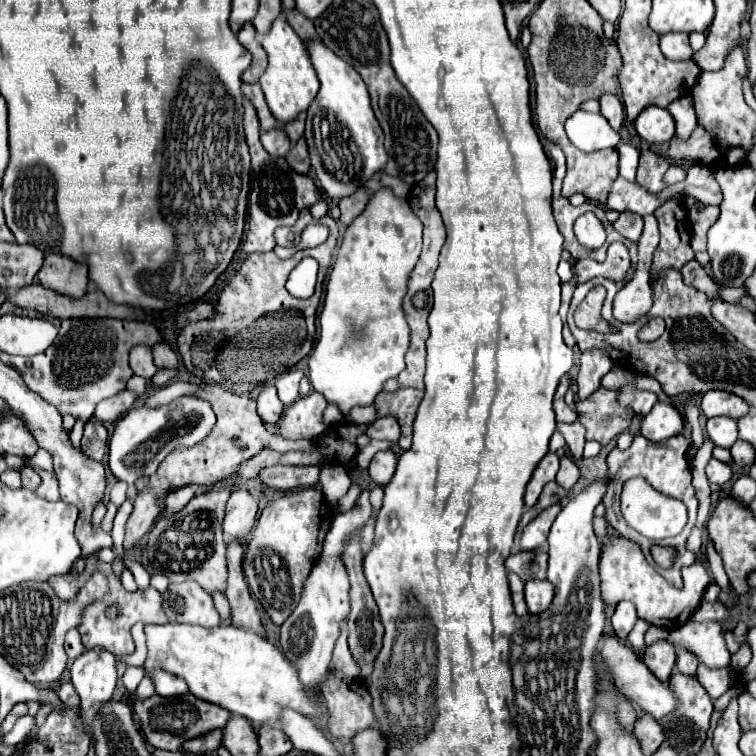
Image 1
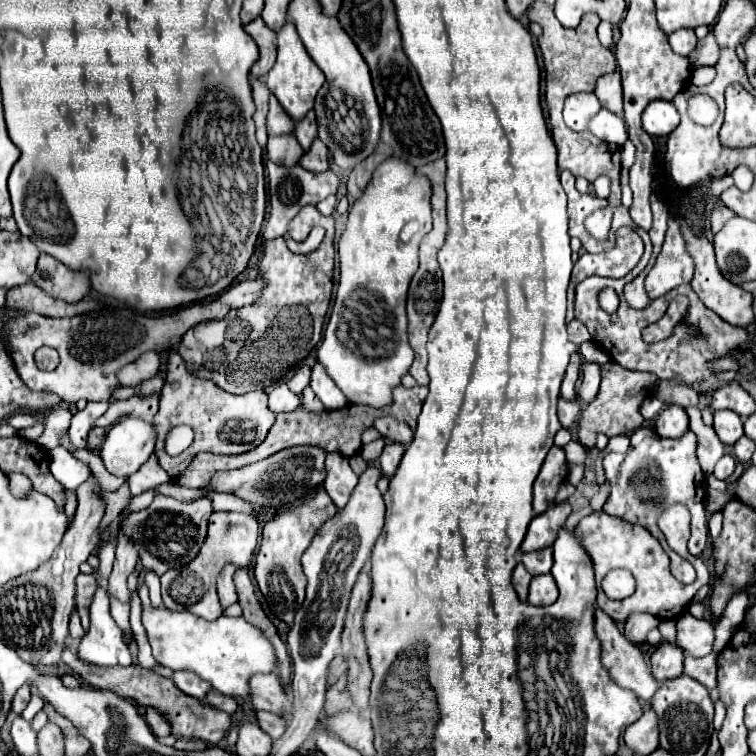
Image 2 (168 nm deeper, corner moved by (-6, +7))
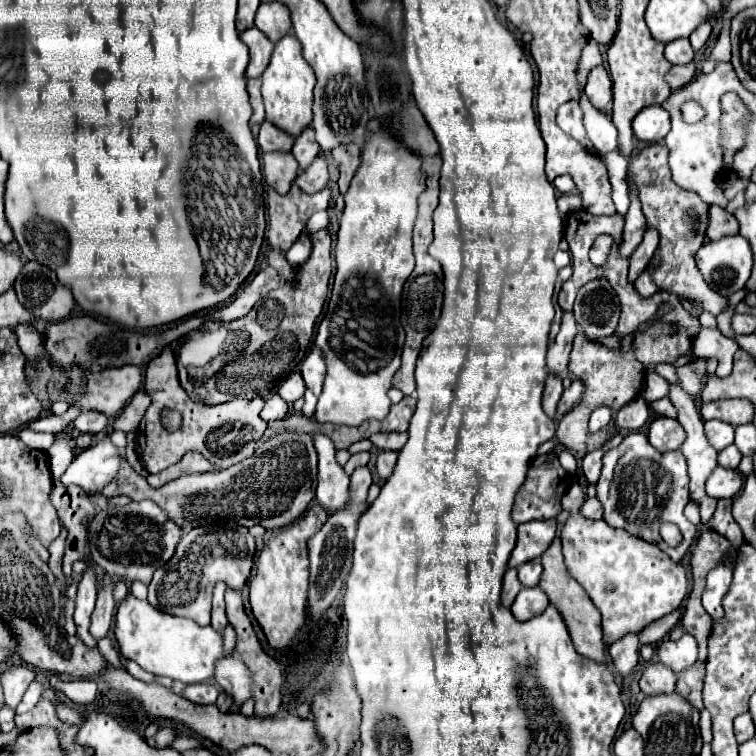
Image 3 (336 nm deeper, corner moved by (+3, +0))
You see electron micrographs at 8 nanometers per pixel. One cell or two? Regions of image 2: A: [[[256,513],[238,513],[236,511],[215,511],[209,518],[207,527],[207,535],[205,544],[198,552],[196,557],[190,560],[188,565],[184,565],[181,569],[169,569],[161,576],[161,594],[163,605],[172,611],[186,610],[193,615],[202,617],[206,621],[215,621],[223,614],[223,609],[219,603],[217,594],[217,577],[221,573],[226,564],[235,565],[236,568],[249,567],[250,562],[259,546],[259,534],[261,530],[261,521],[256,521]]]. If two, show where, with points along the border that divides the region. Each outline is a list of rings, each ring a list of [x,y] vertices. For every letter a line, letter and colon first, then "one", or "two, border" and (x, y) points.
A: one

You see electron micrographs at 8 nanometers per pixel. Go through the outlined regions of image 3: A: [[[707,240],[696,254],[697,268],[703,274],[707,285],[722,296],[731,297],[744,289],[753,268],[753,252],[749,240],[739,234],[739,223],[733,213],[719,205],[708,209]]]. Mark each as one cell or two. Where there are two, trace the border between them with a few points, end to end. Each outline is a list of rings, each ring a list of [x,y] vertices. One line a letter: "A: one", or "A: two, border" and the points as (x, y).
A: two, border (738, 233), (730, 233), (722, 235), (717, 239), (707, 240)

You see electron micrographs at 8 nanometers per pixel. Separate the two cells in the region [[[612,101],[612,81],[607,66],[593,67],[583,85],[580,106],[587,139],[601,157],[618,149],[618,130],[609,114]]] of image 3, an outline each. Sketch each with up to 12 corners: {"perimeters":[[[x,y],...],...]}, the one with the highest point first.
{"perimeters":[[[596,66],[583,96],[603,113],[611,112],[612,81],[607,66]],[[585,96],[580,106],[587,139],[602,157],[618,149],[611,114]]]}

